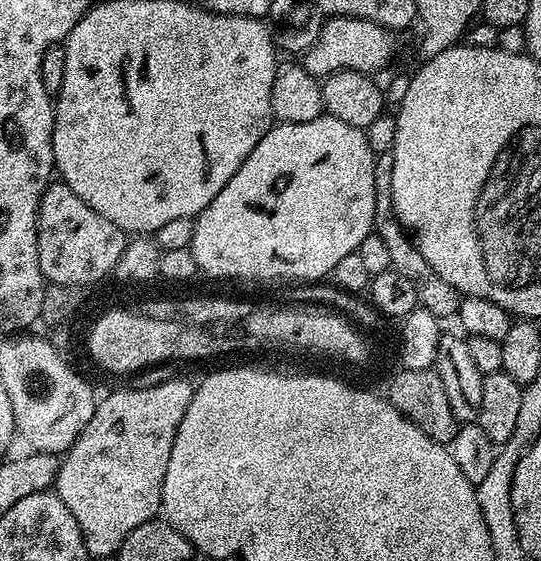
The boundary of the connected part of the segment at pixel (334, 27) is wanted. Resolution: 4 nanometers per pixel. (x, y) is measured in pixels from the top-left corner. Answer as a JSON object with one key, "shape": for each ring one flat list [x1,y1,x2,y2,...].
{"shape":[[330,16,322,24,319,39,303,54,303,64,311,75,319,79,340,69,377,75,380,69,385,69,392,63,393,56,397,53,397,37,394,30,367,19]]}

